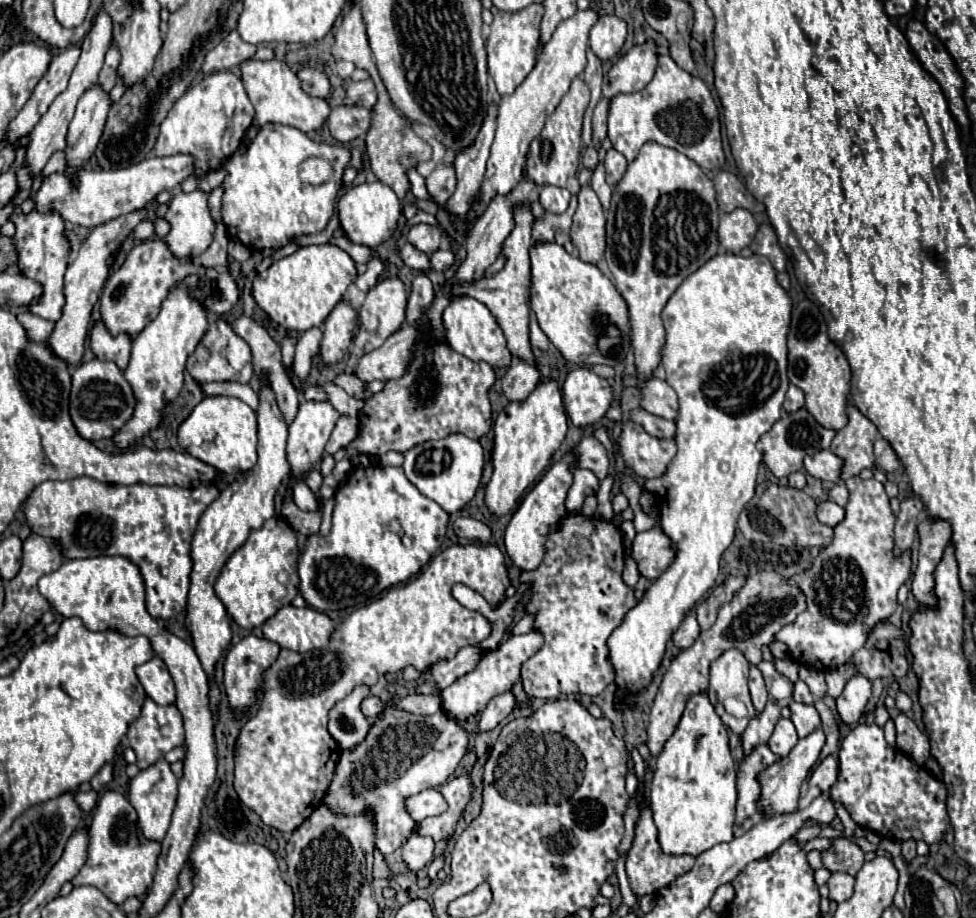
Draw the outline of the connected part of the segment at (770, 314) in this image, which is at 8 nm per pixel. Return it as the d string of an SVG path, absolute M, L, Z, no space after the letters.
M717 254L705 262L697 272L683 280L683 284L669 298L663 308L663 324L667 342L663 348L663 366L667 370L667 384L679 396L677 416L677 456L669 470L655 480L645 480L643 488L651 492L659 508L659 524L663 532L675 542L677 556L663 572L643 600L627 612L621 626L609 636L611 664L617 672L617 686L621 692L639 690L649 684L653 672L663 660L665 646L671 634L681 624L691 606L701 600L715 578L719 576L719 558L733 542L737 518L743 506L755 496L757 472L763 462L757 442L781 418L781 406L789 388L787 380L787 334L791 322L791 296L777 282L777 272L767 258L757 254L743 258L735 254Z

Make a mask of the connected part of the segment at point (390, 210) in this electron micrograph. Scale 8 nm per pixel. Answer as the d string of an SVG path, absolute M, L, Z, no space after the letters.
M363 182L353 186L341 200L339 200L339 220L345 236L355 244L363 244L369 248L377 248L381 242L389 240L397 228L397 220L401 214L399 198L385 186L383 182Z

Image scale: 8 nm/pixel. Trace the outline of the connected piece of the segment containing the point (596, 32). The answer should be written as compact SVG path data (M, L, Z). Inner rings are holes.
M605 14L591 28L589 46L597 54L599 60L611 60L619 54L627 38L627 24L615 14Z

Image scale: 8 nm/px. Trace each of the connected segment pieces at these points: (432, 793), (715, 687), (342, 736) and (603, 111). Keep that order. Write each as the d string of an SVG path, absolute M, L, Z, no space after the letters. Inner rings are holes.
M429 788L429 790L423 790L423 792L415 794L415 796L405 798L405 808L407 808L409 816L419 824L427 816L437 816L437 814L445 812L447 810L447 802L439 794L439 790Z
M731 648L725 654L721 654L713 664L711 664L711 674L709 674L709 690L707 696L711 704L715 706L719 718L723 720L725 726L729 726L735 734L743 734L747 728L749 720L755 716L755 708L751 704L751 696L747 690L747 678L749 678L749 660L741 654L741 650ZM727 696L737 696L741 698L747 708L749 716L747 718L735 718L723 710L723 700Z
M357 686L329 712L329 734L341 748L353 748L361 744L369 732L369 722L359 708L365 696L369 696L369 688Z
M601 98L593 110L593 146L595 146L595 150L601 148L601 142L607 136L607 112L609 112L609 100Z

